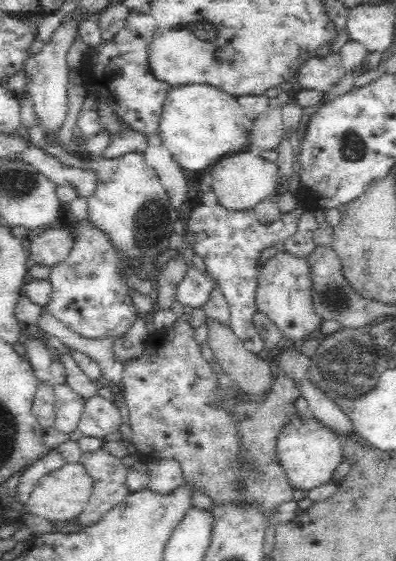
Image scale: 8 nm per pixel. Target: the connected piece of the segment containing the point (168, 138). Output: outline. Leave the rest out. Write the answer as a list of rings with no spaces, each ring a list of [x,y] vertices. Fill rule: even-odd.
[[[189,85],[172,88],[164,101],[157,134],[181,167],[189,171],[212,168],[217,161],[248,145],[249,130],[242,126],[241,105],[232,95],[215,87]]]

